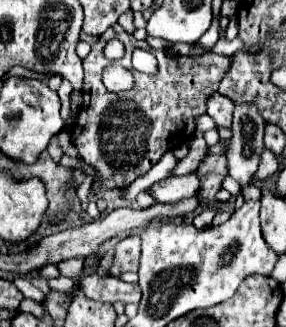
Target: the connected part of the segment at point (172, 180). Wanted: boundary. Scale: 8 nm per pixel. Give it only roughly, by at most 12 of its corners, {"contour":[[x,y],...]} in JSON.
{"contour":[[170,176],[150,192],[158,202],[178,202],[200,192],[200,176]]}

